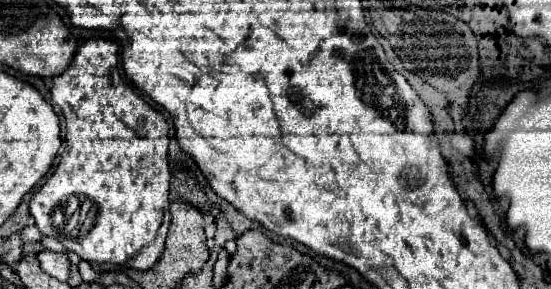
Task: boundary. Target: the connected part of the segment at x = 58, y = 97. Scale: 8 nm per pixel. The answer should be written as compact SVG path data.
M91 38L87 40L75 54L71 66L67 72L57 76L53 80L51 88L51 98L55 104L59 104L63 116L65 116L65 152L59 160L59 166L55 168L55 174L41 186L41 190L31 198L29 210L31 216L35 218L35 226L43 236L51 236L59 240L67 250L79 254L83 260L91 264L113 264L113 266L125 266L133 270L149 270L155 266L155 262L161 258L165 250L165 236L169 230L169 180L171 180L171 170L169 170L169 160L167 160L167 150L169 150L169 126L157 110L153 110L125 80L121 78L117 70L117 44L113 40L103 40L103 38Z

